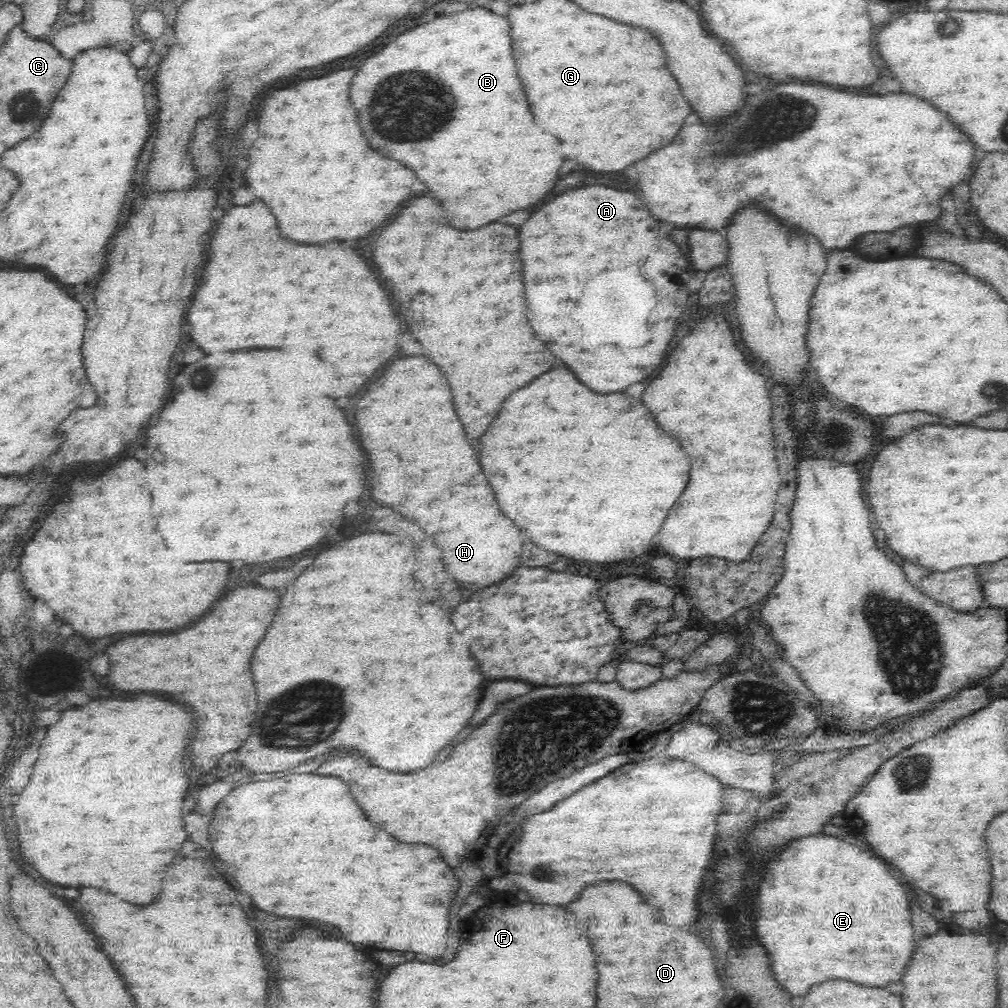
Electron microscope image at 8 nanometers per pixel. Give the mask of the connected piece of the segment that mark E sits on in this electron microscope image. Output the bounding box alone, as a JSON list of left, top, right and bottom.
[758,836,912,994]

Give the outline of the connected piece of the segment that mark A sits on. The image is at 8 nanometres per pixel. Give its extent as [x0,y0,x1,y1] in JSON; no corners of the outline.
[518,186,691,392]

